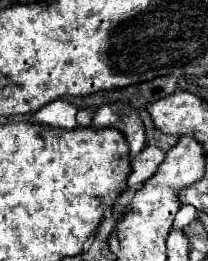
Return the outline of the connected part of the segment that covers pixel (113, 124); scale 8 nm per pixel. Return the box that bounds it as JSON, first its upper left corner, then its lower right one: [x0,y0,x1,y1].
[93,102,147,158]

